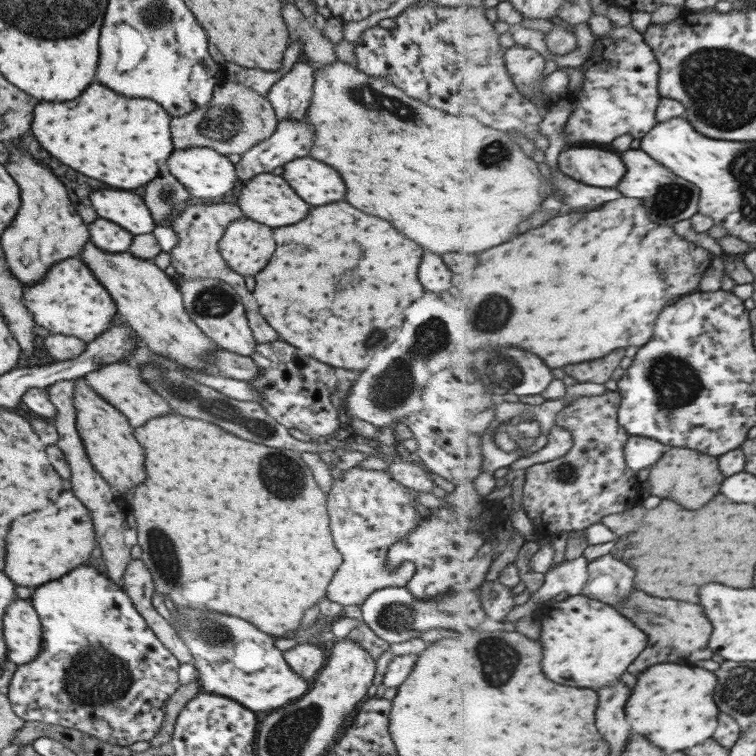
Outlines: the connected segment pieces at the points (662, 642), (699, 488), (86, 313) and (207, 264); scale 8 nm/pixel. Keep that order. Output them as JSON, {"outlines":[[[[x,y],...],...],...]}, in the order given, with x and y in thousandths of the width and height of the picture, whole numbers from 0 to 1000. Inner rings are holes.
{"outlines":[[[[844,783],[841,788],[836,788],[836,794],[825,794],[817,798],[815,804],[820,804],[820,810],[831,810],[831,815],[836,815],[836,820],[841,820],[841,825],[847,825],[847,831],[852,831],[852,836],[857,836],[862,841],[862,852],[857,857],[857,862],[852,862],[852,868],[847,868],[847,873],[841,878],[836,878],[836,889],[839,892],[849,892],[852,886],[857,886],[865,878],[876,878],[876,876],[902,876],[902,878],[913,878],[913,876],[923,876],[923,873],[942,873],[947,865],[939,857],[939,844],[944,836],[944,825],[939,823],[939,817],[931,810],[931,802],[926,799],[910,799],[902,794],[881,794],[881,791],[865,791],[854,783]]],[[[913,593],[886,595],[884,603],[878,603],[878,608],[873,608],[873,614],[868,614],[868,619],[862,619],[861,624],[862,651],[876,659],[892,659],[910,675],[923,675],[937,664],[942,664],[952,653],[955,640],[960,635],[960,630],[952,622],[952,608],[947,603],[934,603]]],[[[103,341],[71,349],[53,376],[30,377],[30,388],[34,407],[56,434],[71,442],[98,444],[114,455],[124,451],[127,442],[135,442],[146,421],[156,415],[146,389]]],[[[307,254],[291,267],[251,267],[242,280],[230,283],[228,284],[228,291],[221,291],[221,299],[228,302],[235,312],[235,321],[224,332],[226,351],[231,354],[234,366],[239,369],[286,368],[306,376],[307,381],[311,381],[311,385],[317,392],[320,403],[324,407],[328,430],[335,440],[337,452],[340,455],[362,452],[368,447],[368,442],[344,418],[344,407],[341,407],[336,392],[328,386],[328,381],[323,376],[323,368],[298,348],[290,332],[290,317],[294,315],[299,300],[320,286],[312,265],[304,265],[304,262],[308,262]]]]}

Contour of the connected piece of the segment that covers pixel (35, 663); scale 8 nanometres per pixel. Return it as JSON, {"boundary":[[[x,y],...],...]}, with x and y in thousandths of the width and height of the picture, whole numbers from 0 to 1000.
{"boundary":[[[106,749],[106,751],[98,751],[90,762],[82,762],[79,767],[69,767],[69,770],[63,770],[58,775],[50,775],[45,780],[45,788],[41,788],[38,795],[42,798],[45,807],[52,812],[57,849],[50,869],[42,873],[42,876],[22,880],[22,885],[12,905],[12,914],[8,918],[15,929],[16,939],[30,954],[48,952],[48,955],[97,963],[149,985],[169,988],[172,984],[177,984],[177,981],[185,981],[185,979],[198,980],[214,960],[218,946],[217,934],[221,926],[239,906],[234,890],[239,876],[209,847],[209,843],[194,827],[190,816],[177,804],[175,795],[163,779],[140,762],[132,759],[127,751],[122,751],[122,749]]]}

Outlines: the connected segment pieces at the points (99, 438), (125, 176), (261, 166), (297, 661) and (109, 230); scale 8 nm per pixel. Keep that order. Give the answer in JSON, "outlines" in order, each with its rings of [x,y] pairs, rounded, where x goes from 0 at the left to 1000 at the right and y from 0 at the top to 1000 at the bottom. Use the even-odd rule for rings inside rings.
{"outlines":[[[[112,499],[99,501],[97,536],[101,546],[101,567],[122,616],[159,656],[167,659],[169,648],[183,643],[193,632],[190,595],[177,579],[168,550],[136,528]]],[[[119,111],[108,127],[90,138],[53,135],[45,143],[42,172],[56,196],[87,220],[164,251],[193,246],[230,198],[225,151],[212,138],[164,130],[135,111]]],[[[406,153],[401,159],[370,159],[360,180],[319,205],[317,213],[311,217],[312,230],[317,238],[331,238],[339,230],[360,228],[370,217],[407,206],[413,188],[415,175]]],[[[397,849],[374,862],[381,881],[405,899],[417,897],[433,872],[433,854],[422,851]]],[[[130,288],[119,299],[119,317],[140,333],[163,335],[175,323],[177,311],[165,302],[159,302],[156,296],[148,296],[146,291]]]]}

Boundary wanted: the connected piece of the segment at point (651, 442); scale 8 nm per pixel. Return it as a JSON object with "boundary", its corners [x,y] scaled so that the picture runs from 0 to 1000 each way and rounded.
{"boundary":[[[836,575],[829,589],[829,612],[841,623],[865,616],[886,593],[865,579]]]}

